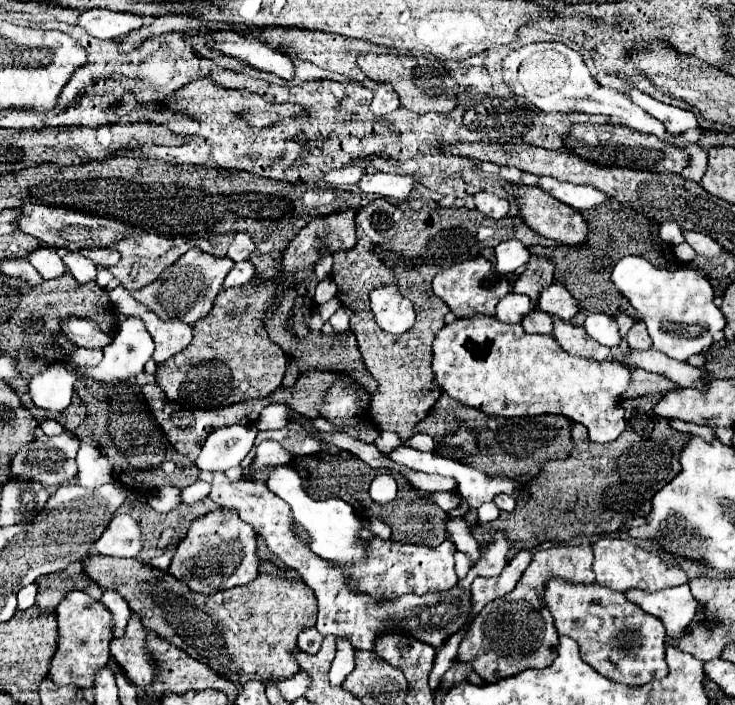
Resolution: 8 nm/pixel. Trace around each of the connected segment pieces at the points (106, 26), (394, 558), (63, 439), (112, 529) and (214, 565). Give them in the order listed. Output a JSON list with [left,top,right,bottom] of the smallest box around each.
[[80,9,144,39],[332,535,458,601],[10,431,78,489],[94,515,142,557],[168,509,258,595]]

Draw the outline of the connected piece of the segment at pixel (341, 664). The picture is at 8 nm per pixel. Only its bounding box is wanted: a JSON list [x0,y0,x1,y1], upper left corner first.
[328,639,354,685]

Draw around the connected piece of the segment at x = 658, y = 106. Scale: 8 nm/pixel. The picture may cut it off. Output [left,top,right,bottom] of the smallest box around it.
[626,87,698,135]

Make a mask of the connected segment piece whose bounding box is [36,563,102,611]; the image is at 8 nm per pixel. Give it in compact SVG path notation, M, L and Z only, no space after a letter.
M70 563L70 567L66 567L66 571L40 575L36 579L36 583L38 583L36 603L42 609L50 609L50 611L54 611L56 605L64 599L64 595L74 589L80 589L80 591L92 595L94 599L100 599L100 595L102 595L102 589L82 573L80 563Z

